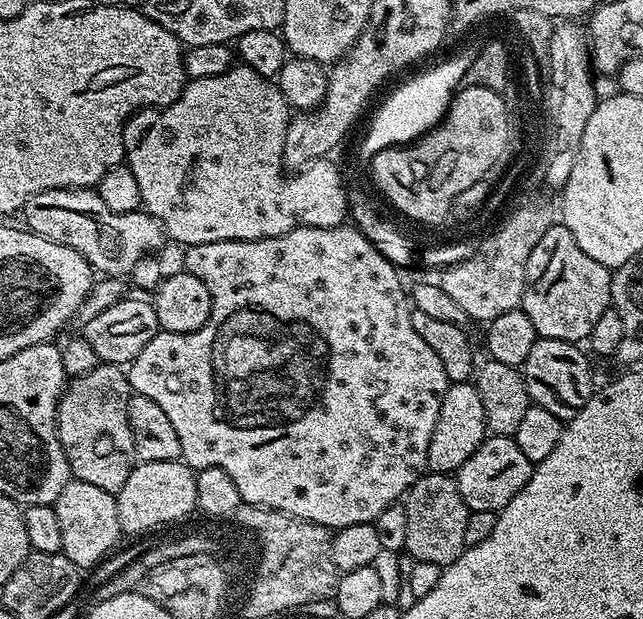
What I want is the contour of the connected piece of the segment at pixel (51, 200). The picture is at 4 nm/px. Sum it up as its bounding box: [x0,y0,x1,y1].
[23,188,166,278]

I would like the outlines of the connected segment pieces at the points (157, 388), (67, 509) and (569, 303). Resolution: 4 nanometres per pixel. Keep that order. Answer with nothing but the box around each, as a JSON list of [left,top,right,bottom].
[[127,226,449,530],[54,479,122,570],[522,222,612,341]]

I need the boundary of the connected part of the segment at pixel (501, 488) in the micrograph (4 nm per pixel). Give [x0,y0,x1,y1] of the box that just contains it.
[454,435,533,514]

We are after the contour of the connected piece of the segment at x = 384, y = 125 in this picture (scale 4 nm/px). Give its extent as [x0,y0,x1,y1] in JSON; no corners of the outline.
[360,44,480,162]

